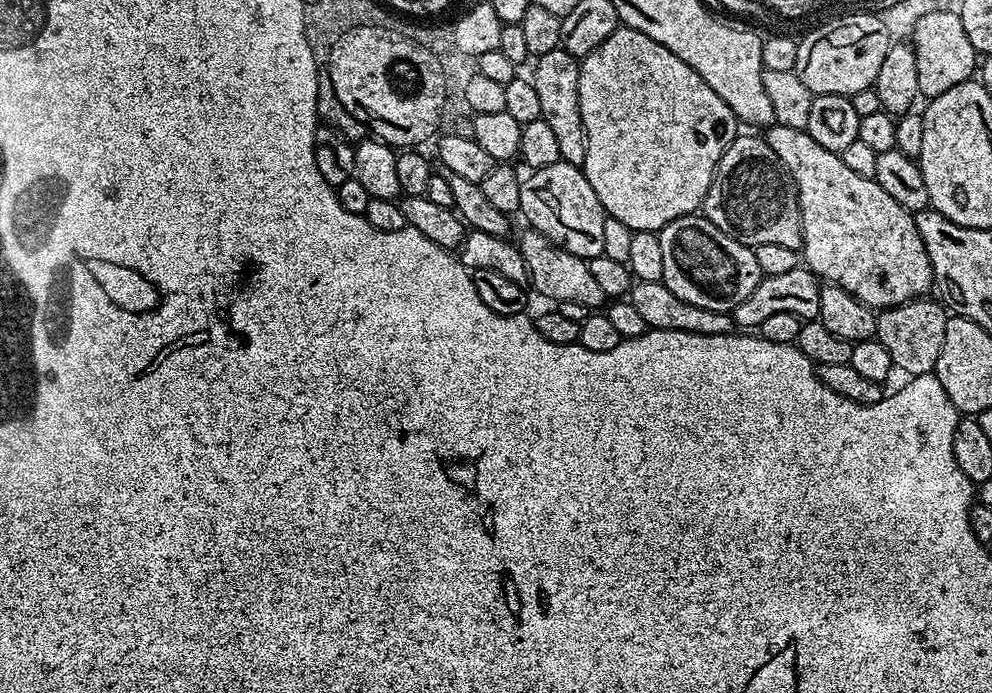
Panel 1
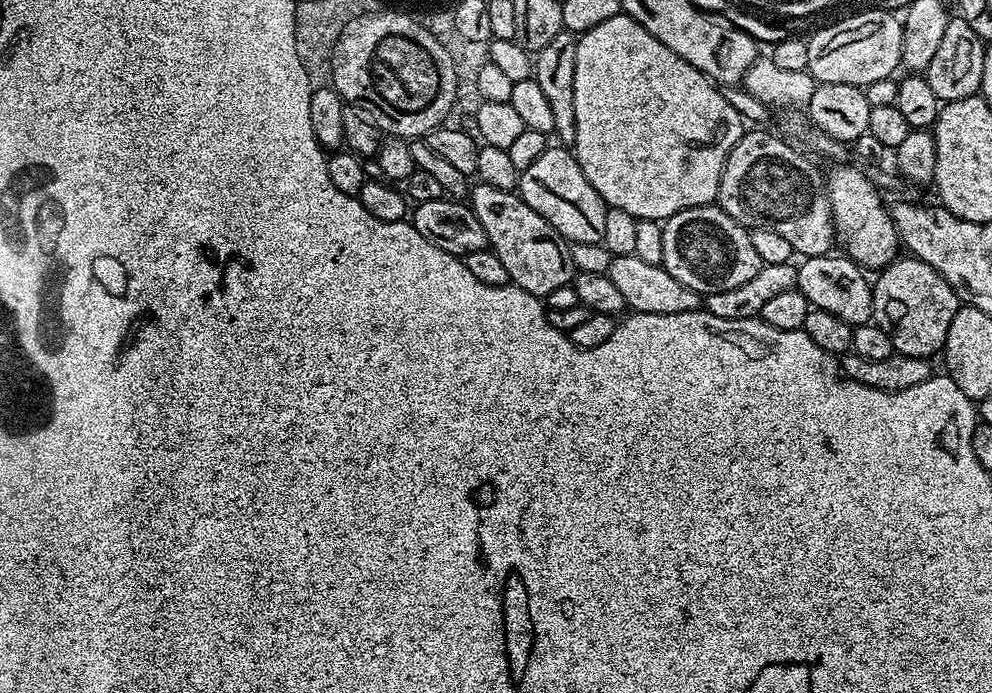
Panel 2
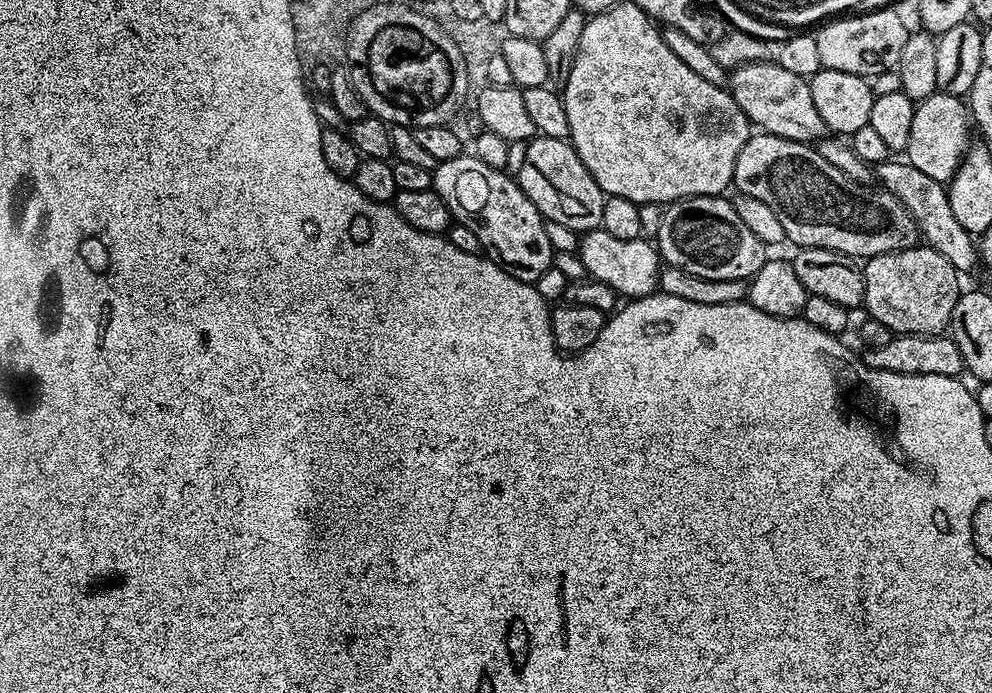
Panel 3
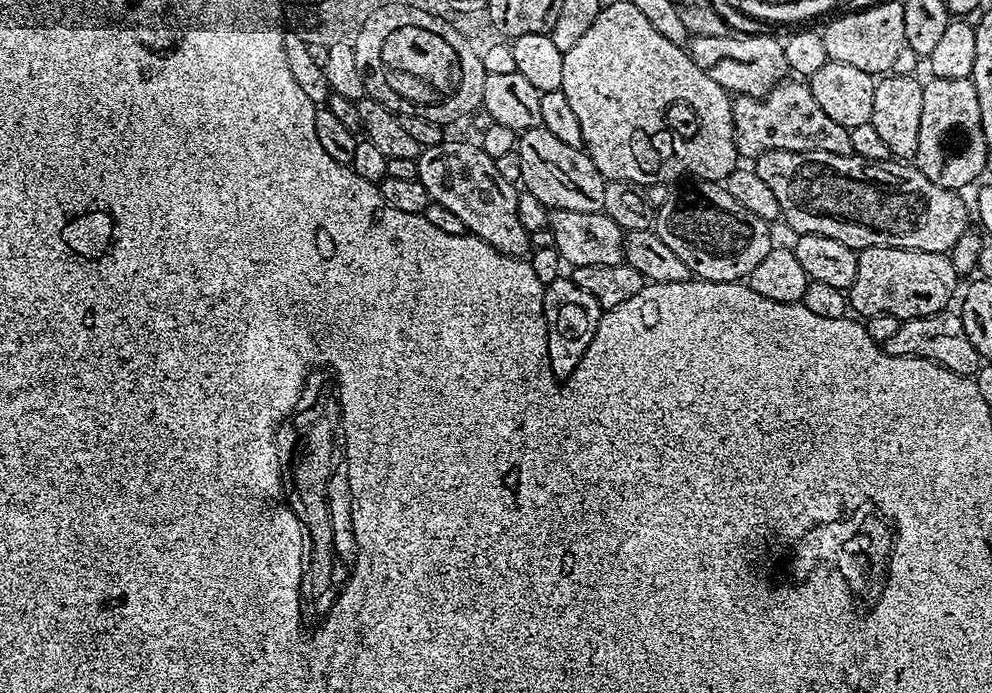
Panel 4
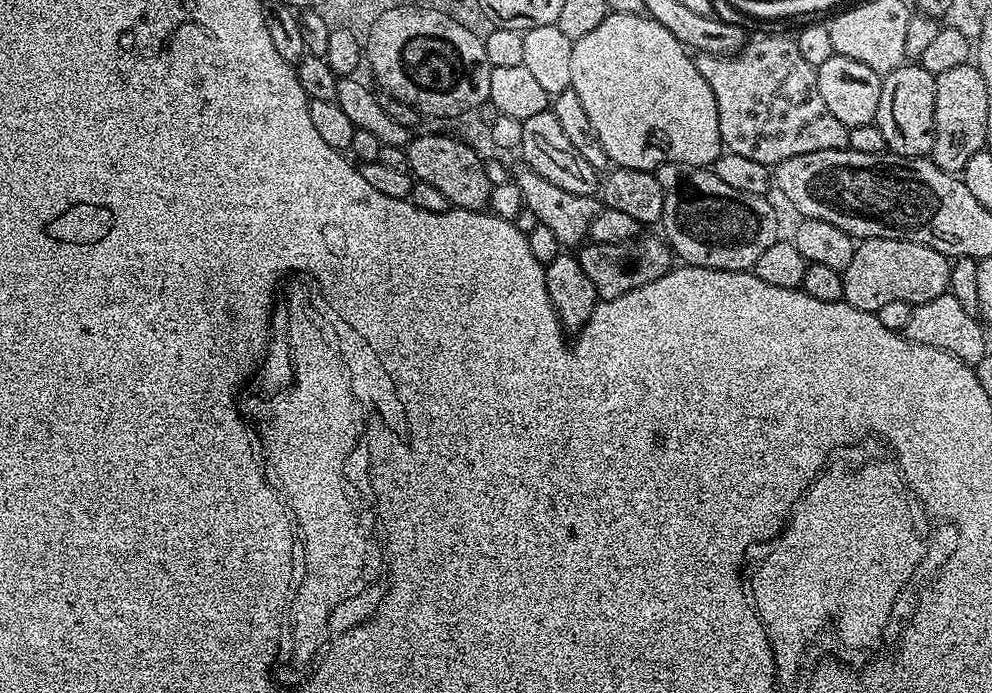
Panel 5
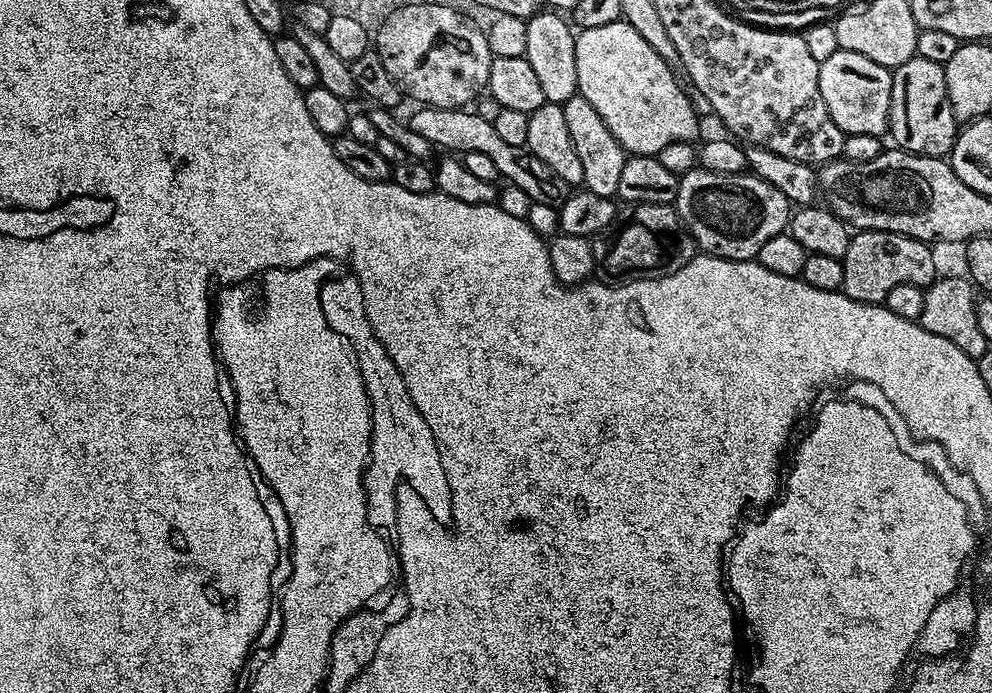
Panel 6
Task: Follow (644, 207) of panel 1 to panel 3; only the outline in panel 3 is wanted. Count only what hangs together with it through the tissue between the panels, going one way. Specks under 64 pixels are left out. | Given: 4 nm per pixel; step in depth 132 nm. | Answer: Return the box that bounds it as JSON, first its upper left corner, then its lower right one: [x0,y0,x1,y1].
[562,2,750,206]

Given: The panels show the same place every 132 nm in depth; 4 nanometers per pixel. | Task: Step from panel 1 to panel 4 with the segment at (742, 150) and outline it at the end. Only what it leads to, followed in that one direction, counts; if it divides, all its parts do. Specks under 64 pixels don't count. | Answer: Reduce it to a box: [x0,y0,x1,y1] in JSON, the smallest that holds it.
[754,150,970,253]

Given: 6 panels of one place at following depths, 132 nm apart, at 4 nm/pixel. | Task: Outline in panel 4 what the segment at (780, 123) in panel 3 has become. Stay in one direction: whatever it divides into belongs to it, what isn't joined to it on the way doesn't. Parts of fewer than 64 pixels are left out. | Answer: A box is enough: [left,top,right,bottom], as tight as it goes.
[690,34,789,98]

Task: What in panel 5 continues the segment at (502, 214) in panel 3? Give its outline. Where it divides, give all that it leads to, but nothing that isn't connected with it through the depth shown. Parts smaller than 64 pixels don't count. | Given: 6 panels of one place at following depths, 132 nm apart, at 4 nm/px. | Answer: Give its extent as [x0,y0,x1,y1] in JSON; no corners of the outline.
[408,136,492,212]

